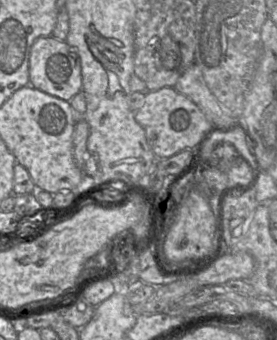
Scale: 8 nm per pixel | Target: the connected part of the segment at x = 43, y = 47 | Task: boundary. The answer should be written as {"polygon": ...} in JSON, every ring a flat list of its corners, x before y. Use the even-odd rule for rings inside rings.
{"polygon":[[44,36,38,38,30,52,30,85,47,94,70,101,82,90,82,72,78,53,66,40]]}

